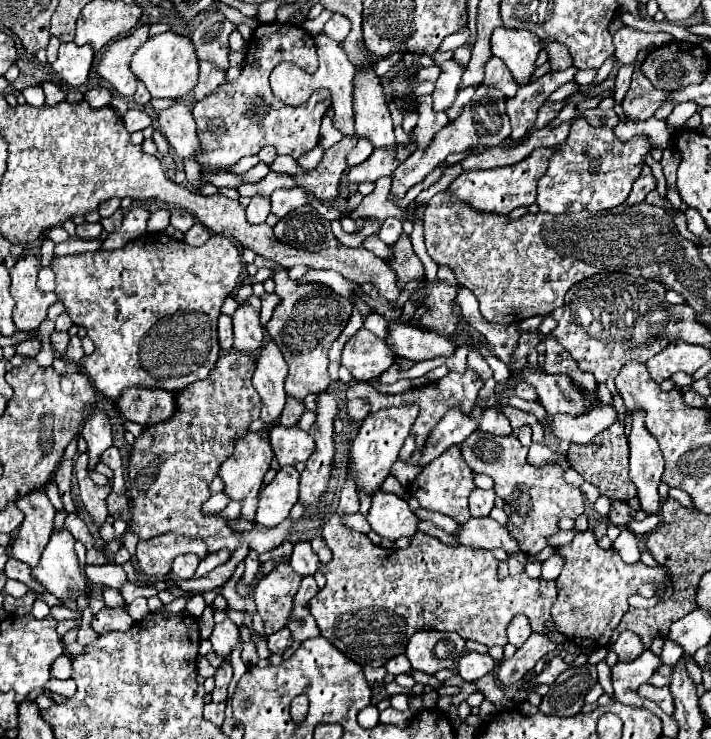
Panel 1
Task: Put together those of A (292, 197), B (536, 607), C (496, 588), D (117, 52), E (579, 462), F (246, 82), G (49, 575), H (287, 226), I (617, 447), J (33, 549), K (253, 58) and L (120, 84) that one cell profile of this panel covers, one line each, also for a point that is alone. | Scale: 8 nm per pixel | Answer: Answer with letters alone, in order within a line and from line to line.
A
B C
D L
E I
F K
G
H
J

